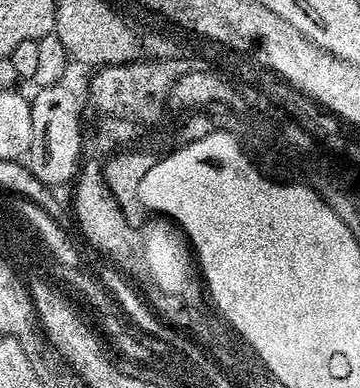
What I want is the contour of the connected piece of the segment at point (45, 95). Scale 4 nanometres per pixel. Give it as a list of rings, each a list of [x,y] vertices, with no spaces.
[[[66,83],[44,85],[32,97],[30,110],[34,124],[34,142],[29,156],[34,157],[32,171],[36,179],[51,187],[69,186],[75,180],[83,160],[84,117],[82,119],[83,102],[66,86]]]

